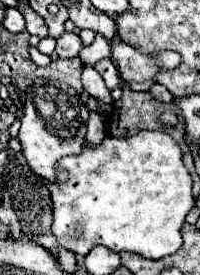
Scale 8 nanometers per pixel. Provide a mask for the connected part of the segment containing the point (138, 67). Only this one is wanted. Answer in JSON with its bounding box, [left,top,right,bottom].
[111,42,181,92]

